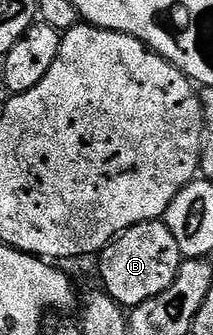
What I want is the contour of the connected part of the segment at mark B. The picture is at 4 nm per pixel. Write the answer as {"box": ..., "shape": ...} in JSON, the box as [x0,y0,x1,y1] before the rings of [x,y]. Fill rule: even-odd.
{"box":[98,220,181,307],"shape":[[[166,220],[146,221],[129,227],[114,241],[110,241],[98,254],[99,277],[102,288],[120,307],[134,307],[161,295],[173,279],[177,279],[181,254],[173,231],[169,231]]]}

